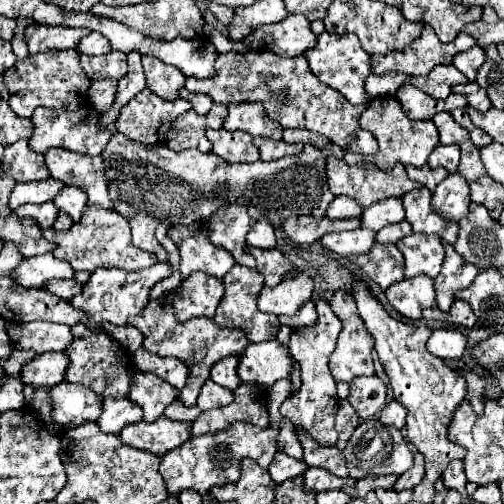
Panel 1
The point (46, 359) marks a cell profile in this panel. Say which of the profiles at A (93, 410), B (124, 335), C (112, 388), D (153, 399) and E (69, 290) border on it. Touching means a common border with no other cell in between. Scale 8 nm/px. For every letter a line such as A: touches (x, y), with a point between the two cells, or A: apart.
A: touches (57, 383)
B: apart
C: touches (68, 364)
D: apart
E: apart

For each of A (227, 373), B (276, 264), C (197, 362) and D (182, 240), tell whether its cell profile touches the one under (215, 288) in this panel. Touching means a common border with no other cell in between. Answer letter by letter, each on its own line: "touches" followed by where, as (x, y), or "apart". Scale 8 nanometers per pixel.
A: apart
B: apart
C: touches (190, 317)
D: touches (205, 273)

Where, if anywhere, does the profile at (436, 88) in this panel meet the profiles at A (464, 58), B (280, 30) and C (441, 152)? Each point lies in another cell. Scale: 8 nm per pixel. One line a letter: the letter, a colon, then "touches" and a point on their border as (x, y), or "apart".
A: touches (461, 72)
B: apart
C: apart

